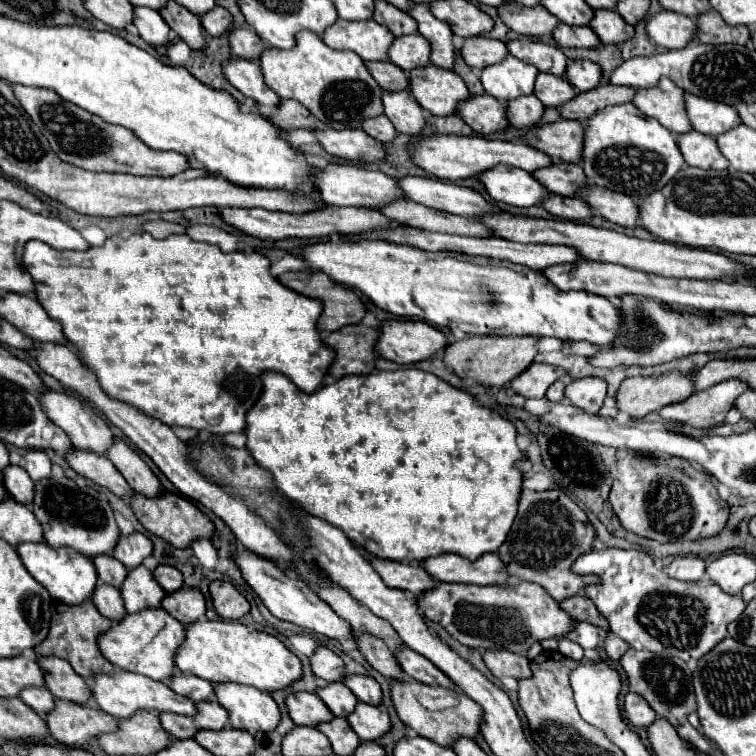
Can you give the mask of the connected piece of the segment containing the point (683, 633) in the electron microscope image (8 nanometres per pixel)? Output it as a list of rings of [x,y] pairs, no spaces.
[[[590,550],[574,562],[572,570],[576,574],[596,574],[602,578],[602,584],[586,586],[586,596],[596,604],[600,614],[606,616],[610,632],[630,644],[640,642],[654,654],[698,660],[726,638],[726,626],[746,608],[740,596],[726,594],[708,578],[698,582],[670,578],[664,570],[658,570],[652,556],[642,554],[642,550]]]

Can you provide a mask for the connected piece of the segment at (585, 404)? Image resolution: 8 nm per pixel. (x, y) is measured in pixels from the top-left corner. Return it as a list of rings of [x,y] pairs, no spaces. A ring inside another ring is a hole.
[[[580,378],[566,386],[566,398],[588,414],[598,414],[606,398],[606,382],[602,378]]]

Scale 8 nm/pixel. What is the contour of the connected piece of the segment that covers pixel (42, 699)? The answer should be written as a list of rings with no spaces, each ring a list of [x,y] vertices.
[[[24,688],[24,692],[20,692],[20,698],[42,716],[54,708],[54,696],[46,688]]]

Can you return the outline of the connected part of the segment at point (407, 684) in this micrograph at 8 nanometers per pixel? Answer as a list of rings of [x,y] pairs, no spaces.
[[[402,678],[402,680],[390,680],[390,696],[398,718],[416,734],[434,740],[440,746],[452,746],[456,738],[460,736],[474,738],[480,732],[482,708],[458,690],[428,686],[428,684],[420,684],[418,680]]]

